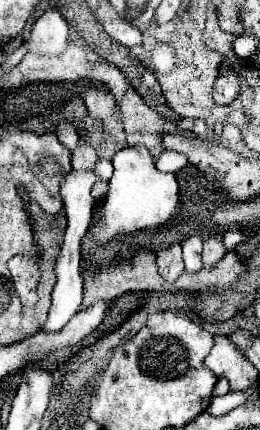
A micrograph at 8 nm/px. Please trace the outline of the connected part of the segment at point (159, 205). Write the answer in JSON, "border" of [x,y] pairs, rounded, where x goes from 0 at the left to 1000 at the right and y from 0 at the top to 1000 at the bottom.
{"border":[[[554,335],[531,340],[500,340],[500,344],[469,344],[438,358],[431,367],[438,381],[438,405],[423,414],[423,442],[408,451],[400,465],[400,484],[385,484],[385,507],[354,521],[354,540],[362,540],[362,558],[400,567],[423,553],[438,553],[446,544],[492,544],[492,540],[523,540],[569,535],[638,519],[677,500],[688,481],[688,433],[669,414],[669,405],[631,405],[592,386],[592,367],[569,353],[569,344]]]}

